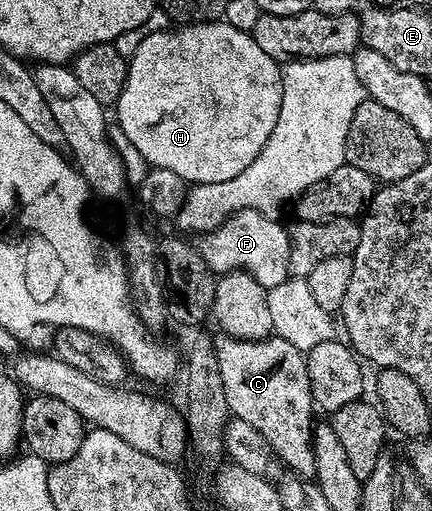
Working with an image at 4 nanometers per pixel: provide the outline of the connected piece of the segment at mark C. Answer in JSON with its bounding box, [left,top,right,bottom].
[216,337,315,477]

